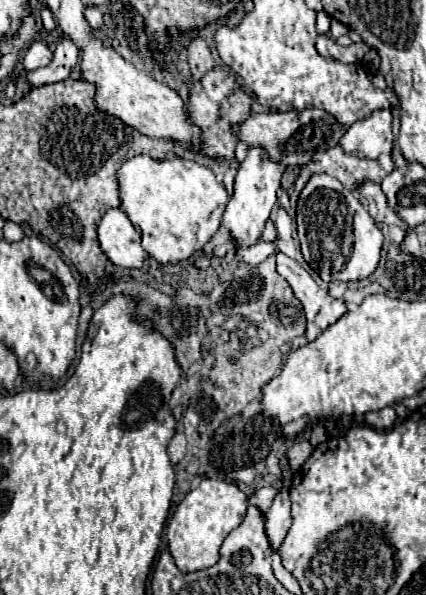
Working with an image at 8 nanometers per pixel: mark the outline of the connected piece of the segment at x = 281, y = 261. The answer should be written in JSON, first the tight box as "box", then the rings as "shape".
{"box":[276,251,346,341],"shape":[[[276,251],[276,263],[278,273],[290,283],[294,295],[304,307],[308,319],[306,337],[308,341],[314,341],[326,327],[334,325],[346,313],[346,303],[334,299],[326,289],[318,287],[306,269],[302,269],[294,259],[282,255],[280,251]]]}

